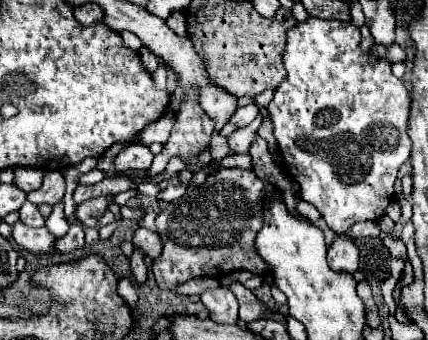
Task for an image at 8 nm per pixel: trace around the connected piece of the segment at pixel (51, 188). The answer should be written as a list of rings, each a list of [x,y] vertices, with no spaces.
[[[50,170],[50,172],[44,174],[42,188],[38,188],[36,192],[30,192],[28,200],[32,204],[50,204],[50,206],[54,206],[54,204],[62,202],[64,192],[66,192],[64,176],[58,170]]]

